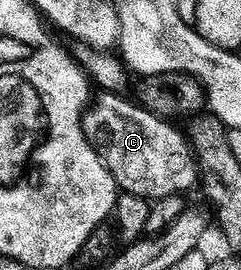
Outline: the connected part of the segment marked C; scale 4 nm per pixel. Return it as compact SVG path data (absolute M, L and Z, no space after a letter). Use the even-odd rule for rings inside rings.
M103 91L98 95L93 97L90 107L87 108L86 113L82 115L82 129L88 138L88 142L100 154L100 158L104 162L104 166L108 166L108 170L112 174L112 178L116 178L119 189L121 189L126 196L138 196L140 199L144 199L149 202L155 202L173 195L190 194L190 191L197 186L198 178L200 182L200 171L198 166L198 157L195 155L194 146L188 139L187 133L185 132L184 134L180 129L174 128L178 126L175 126L173 123L171 123L171 121L162 120L158 116L153 116L153 114L151 114L147 108L142 107L141 104L135 102L133 99L130 99L131 101L125 100L125 95L119 94L117 91Z

